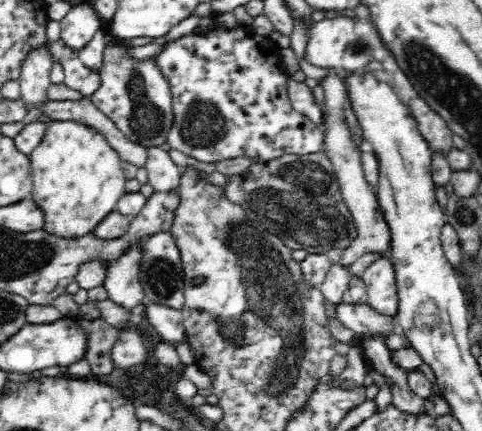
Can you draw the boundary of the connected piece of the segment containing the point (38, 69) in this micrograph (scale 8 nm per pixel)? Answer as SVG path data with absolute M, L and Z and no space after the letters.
M37 46L27 51L18 79L22 101L30 108L22 121L24 126L37 121L41 115L38 106L47 102L47 88L52 84L50 73L53 64L54 55L50 46Z

